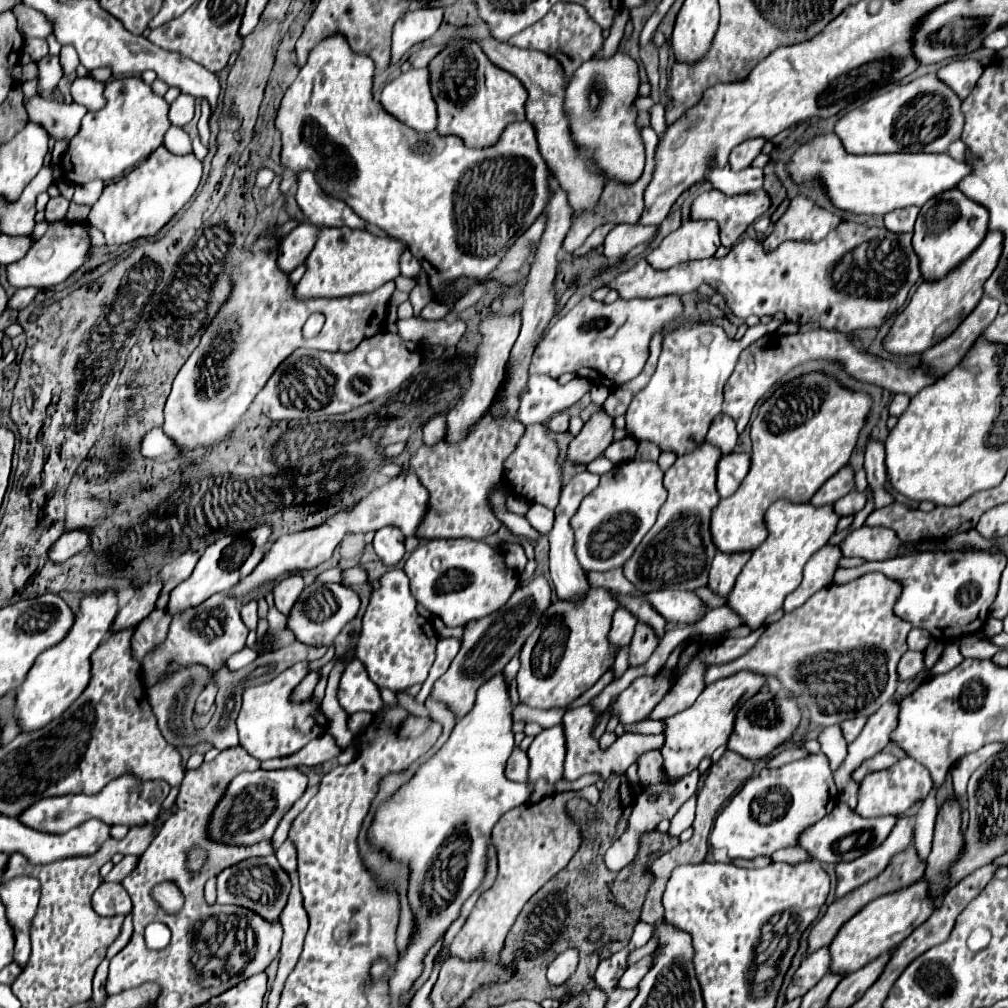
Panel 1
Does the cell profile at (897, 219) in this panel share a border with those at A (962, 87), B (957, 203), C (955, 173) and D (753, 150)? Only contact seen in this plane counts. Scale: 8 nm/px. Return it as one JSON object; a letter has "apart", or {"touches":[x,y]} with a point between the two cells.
{"A":"apart","B":{"touches":[915,220]},"C":{"touches":[902,207]},"D":"apart"}

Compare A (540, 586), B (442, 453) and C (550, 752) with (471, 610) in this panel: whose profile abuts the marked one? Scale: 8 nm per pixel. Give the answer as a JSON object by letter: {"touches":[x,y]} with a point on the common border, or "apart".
{"A":{"touches":[494,611]},"B":{"touches":[455,537]},"C":"apart"}

